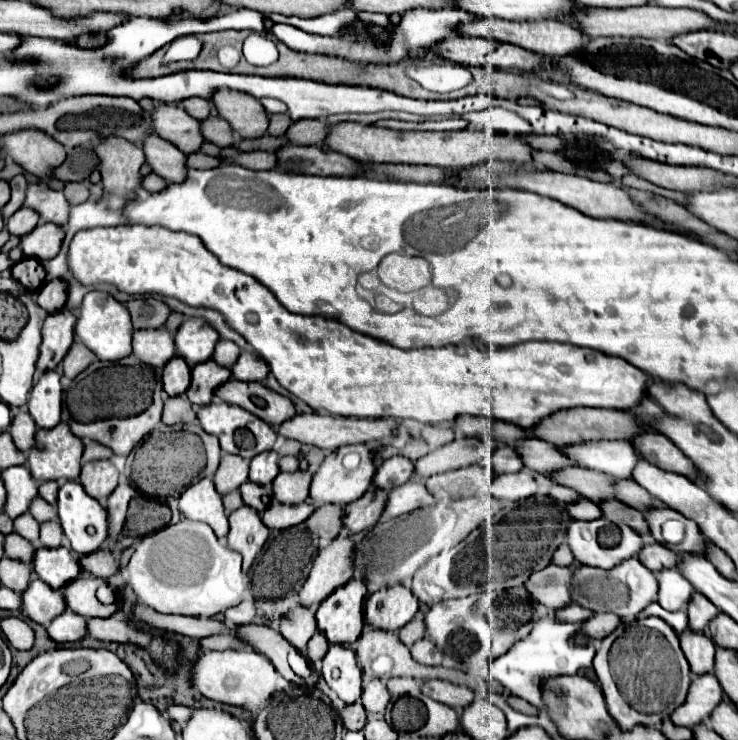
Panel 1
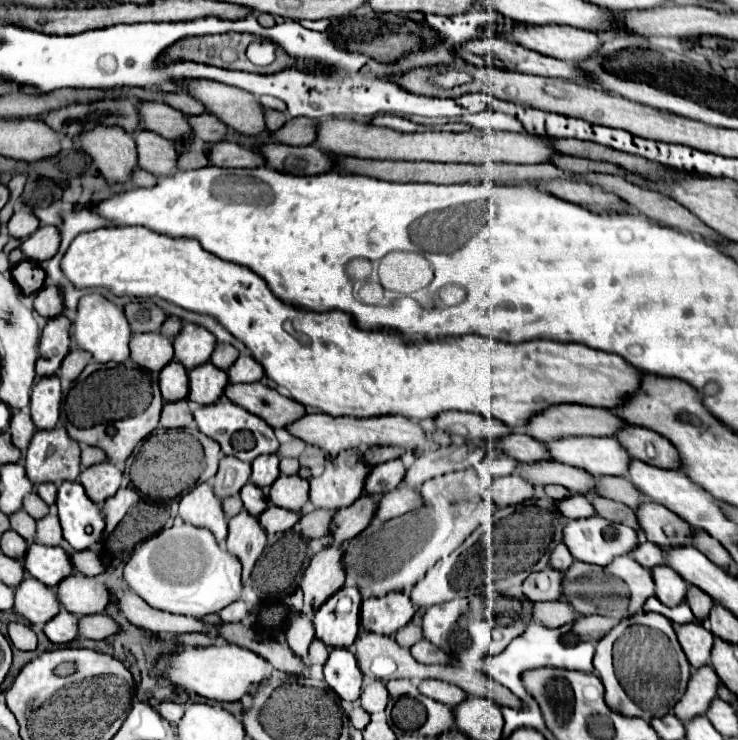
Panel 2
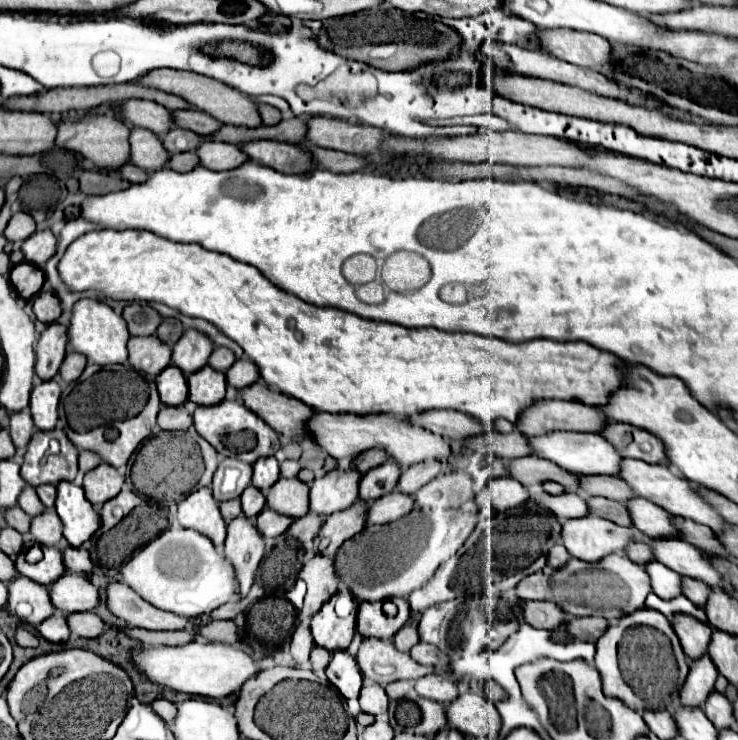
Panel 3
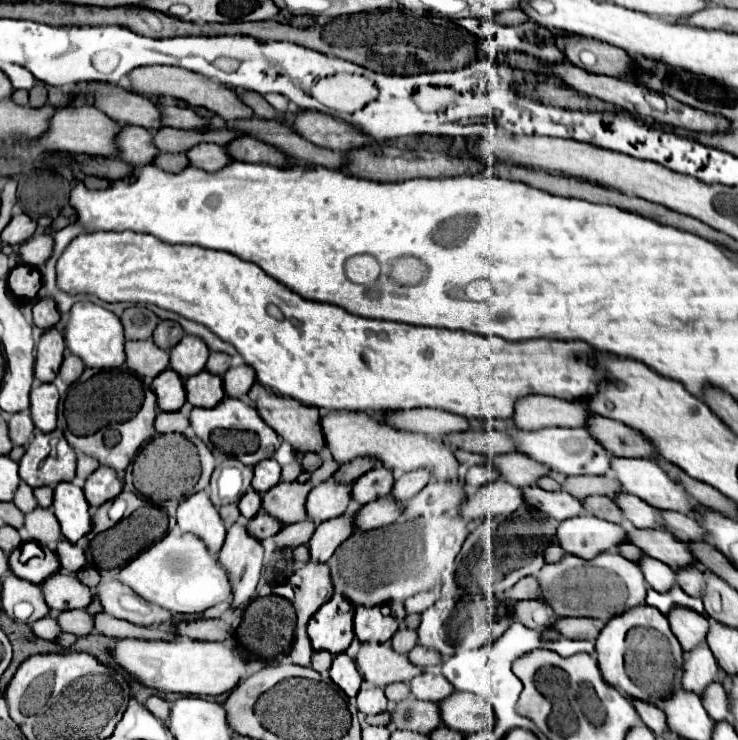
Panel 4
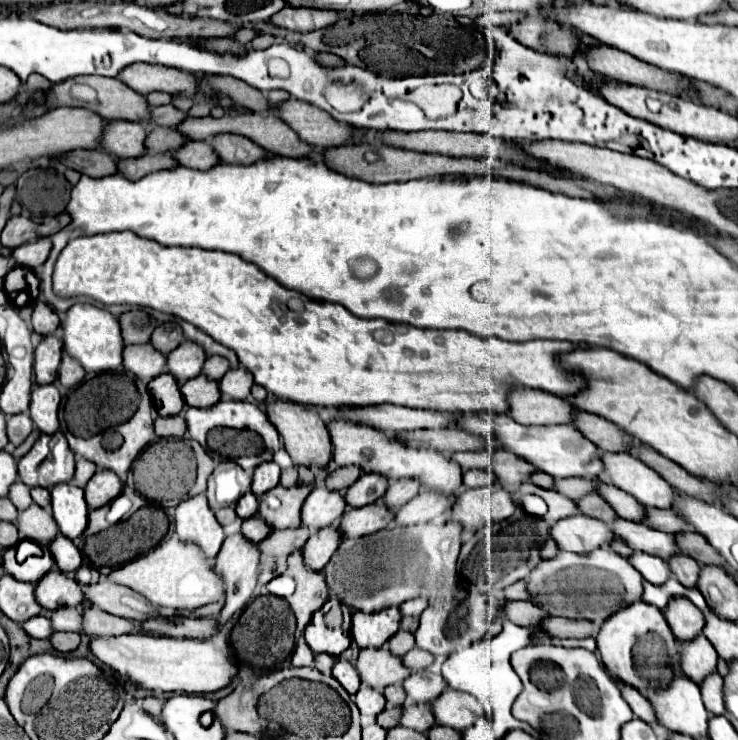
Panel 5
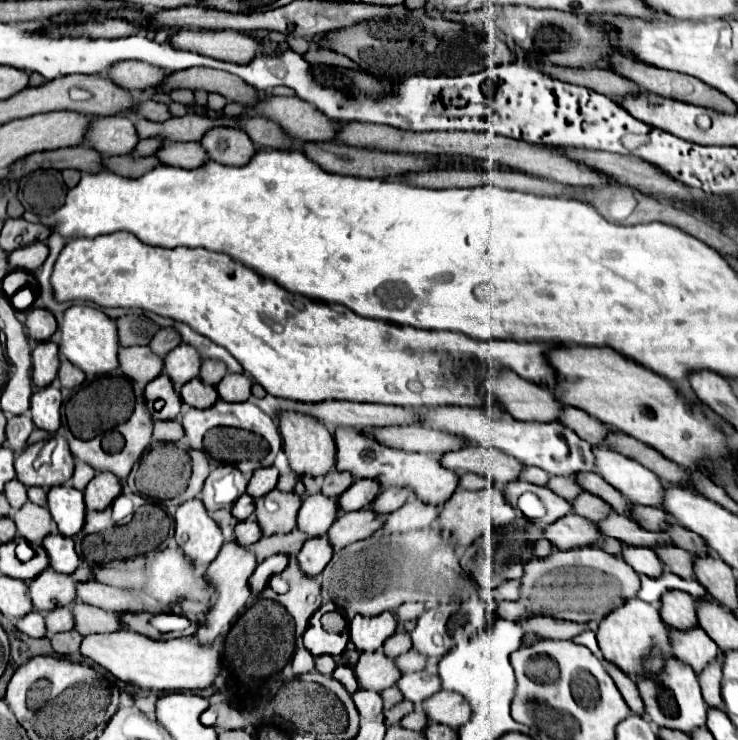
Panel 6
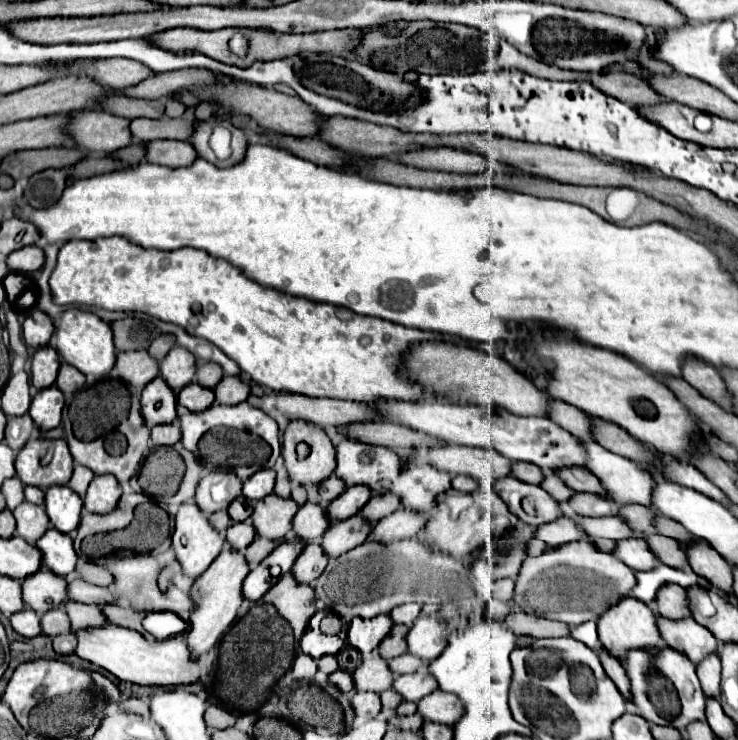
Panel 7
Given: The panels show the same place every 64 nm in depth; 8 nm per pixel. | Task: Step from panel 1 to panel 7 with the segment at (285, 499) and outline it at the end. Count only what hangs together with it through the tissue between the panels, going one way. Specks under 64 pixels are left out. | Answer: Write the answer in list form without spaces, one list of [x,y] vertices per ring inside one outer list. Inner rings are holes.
[[[274,494],[266,496],[264,500],[258,500],[252,512],[256,536],[280,542],[292,530],[292,518],[296,512],[298,504],[294,500],[284,500]]]

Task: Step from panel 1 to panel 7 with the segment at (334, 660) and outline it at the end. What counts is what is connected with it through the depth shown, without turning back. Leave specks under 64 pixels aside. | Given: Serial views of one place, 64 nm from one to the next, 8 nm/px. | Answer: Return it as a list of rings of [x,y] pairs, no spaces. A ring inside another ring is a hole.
[[[336,670],[334,674],[328,676],[330,684],[334,684],[340,692],[350,692],[354,688],[354,682],[352,682],[352,674],[350,672],[344,672],[344,670]]]

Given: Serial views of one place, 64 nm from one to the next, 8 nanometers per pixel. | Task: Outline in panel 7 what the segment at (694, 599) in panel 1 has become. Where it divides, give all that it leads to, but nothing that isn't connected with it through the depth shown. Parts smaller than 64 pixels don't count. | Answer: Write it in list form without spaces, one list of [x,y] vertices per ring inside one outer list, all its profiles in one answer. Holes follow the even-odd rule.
[[[660,534],[644,536],[644,540],[646,540],[650,552],[654,552],[660,562],[674,566],[674,568],[688,568],[686,552],[680,548],[680,544],[676,540],[670,540],[670,538],[660,536]]]

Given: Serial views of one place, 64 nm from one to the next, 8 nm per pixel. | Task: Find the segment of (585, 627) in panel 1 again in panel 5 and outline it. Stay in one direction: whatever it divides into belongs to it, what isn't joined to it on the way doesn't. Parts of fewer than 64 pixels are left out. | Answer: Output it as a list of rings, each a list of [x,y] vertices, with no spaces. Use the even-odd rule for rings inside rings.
[[[544,618],[542,628],[556,638],[586,638],[598,632],[598,626],[588,620],[570,620],[570,618]]]

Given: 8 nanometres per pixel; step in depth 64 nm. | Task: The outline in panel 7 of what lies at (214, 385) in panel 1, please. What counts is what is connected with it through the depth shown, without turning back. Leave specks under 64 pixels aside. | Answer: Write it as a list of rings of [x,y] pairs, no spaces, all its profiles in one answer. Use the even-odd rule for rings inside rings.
[[[188,384],[186,388],[180,390],[178,394],[178,404],[188,408],[190,412],[202,412],[206,408],[210,408],[214,402],[214,392],[208,388],[202,388],[198,384]]]

